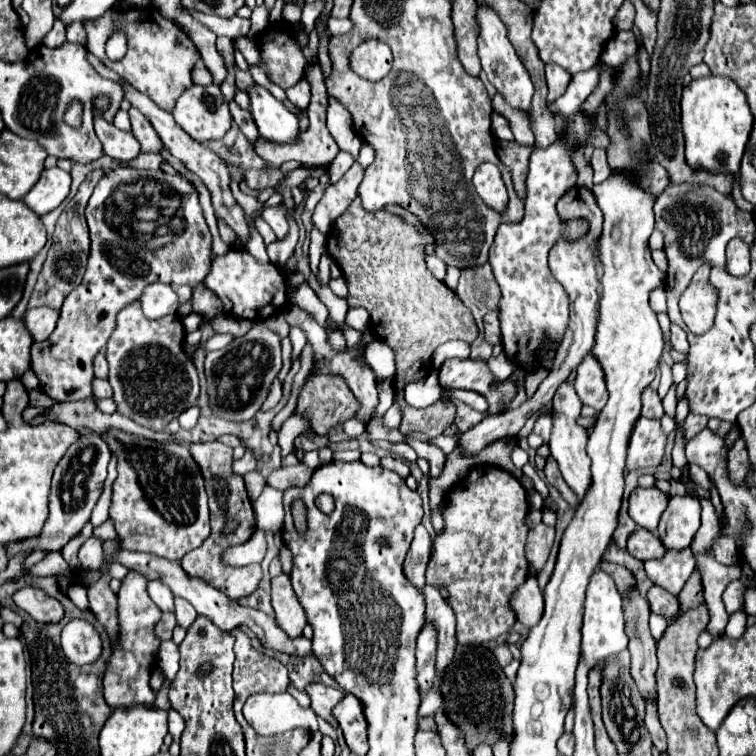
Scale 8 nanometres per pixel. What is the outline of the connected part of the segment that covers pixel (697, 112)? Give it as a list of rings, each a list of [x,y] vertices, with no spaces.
[[[708,75],[694,79],[682,93],[682,129],[686,137],[686,161],[694,169],[706,169],[712,173],[736,175],[744,147],[748,143],[754,117],[748,107],[744,91],[728,77]]]

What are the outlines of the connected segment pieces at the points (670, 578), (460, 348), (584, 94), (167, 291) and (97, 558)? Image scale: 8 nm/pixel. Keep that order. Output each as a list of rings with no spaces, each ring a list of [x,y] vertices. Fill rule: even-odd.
[[[690,549],[666,551],[666,555],[662,559],[656,559],[654,565],[644,565],[648,579],[654,585],[670,591],[672,595],[678,595],[682,591],[694,567],[696,567],[696,561]]]
[[[446,341],[436,349],[436,353],[432,353],[432,365],[440,367],[446,359],[452,359],[452,357],[468,359],[470,357],[470,347],[464,341]]]
[[[600,59],[592,69],[584,71],[584,73],[572,75],[572,81],[570,81],[570,85],[568,85],[568,91],[550,105],[550,111],[552,111],[552,113],[562,111],[564,115],[576,113],[576,109],[580,109],[580,105],[588,99],[588,95],[590,95],[590,93],[594,91],[594,87],[598,85],[602,65],[604,65],[604,61]]]
[[[164,283],[148,285],[140,297],[140,303],[142,303],[142,311],[148,319],[160,319],[164,315],[176,313],[176,309],[180,305],[174,289]]]
[[[90,537],[90,539],[82,545],[78,557],[80,557],[80,563],[82,563],[84,569],[100,569],[102,563],[104,563],[102,541],[96,539],[96,537]]]

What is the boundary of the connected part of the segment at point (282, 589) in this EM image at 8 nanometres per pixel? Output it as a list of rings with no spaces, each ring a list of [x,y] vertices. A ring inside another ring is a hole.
[[[280,573],[272,579],[272,607],[276,611],[276,623],[290,635],[300,637],[306,627],[306,613],[292,589],[288,573]]]

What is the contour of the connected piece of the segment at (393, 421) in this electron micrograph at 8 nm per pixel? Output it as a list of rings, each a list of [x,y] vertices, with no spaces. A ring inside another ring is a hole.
[[[394,399],[392,407],[386,411],[386,415],[382,415],[382,423],[384,423],[386,427],[398,427],[398,425],[400,425],[400,419],[402,419],[400,405],[398,405],[398,403],[396,403],[396,399]]]

